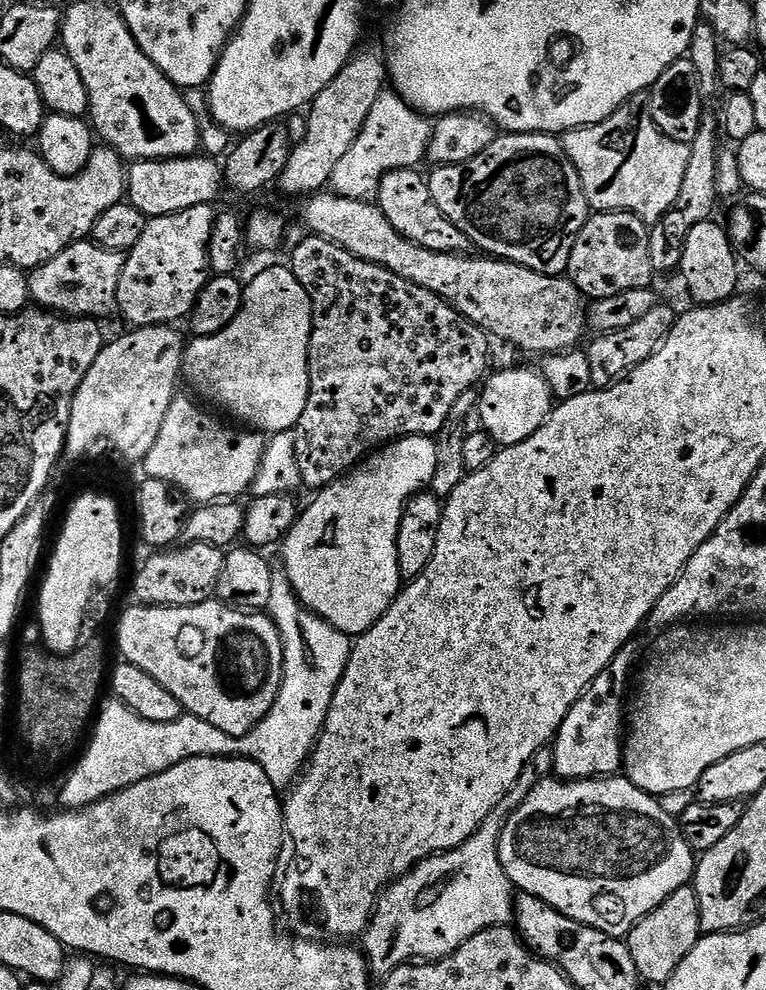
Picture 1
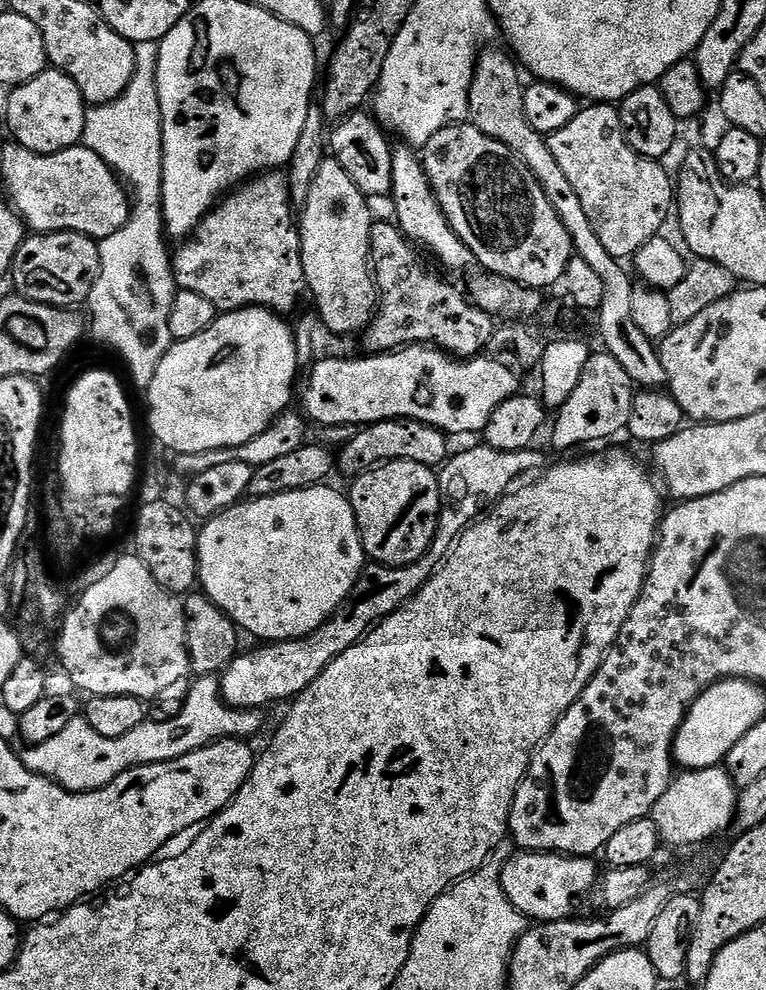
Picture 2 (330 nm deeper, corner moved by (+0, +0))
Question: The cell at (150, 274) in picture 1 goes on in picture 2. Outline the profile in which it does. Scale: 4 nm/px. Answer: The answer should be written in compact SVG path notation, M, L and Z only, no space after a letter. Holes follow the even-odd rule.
M269 170L263 174L257 175L255 178L249 179L243 186L237 187L231 194L225 195L223 199L217 203L216 207L201 220L198 227L192 231L191 236L183 241L184 244L177 252L171 253L172 258L172 276L176 279L177 289L185 292L193 292L194 294L202 294L202 298L210 298L210 302L214 302L217 313L237 312L240 308L270 308L277 314L289 314L300 304L300 299L305 299L308 292L308 283L306 282L306 274L302 270L302 250L300 249L300 230L298 227L297 217L292 217L294 205L292 195L288 186L288 177L283 171Z

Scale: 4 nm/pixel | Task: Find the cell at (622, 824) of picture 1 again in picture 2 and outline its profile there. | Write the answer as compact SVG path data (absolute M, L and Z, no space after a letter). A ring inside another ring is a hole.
M517 851L504 864L500 877L502 890L514 907L532 922L566 920L576 908L576 896L584 896L598 884L595 859L587 856L566 856L559 852Z

